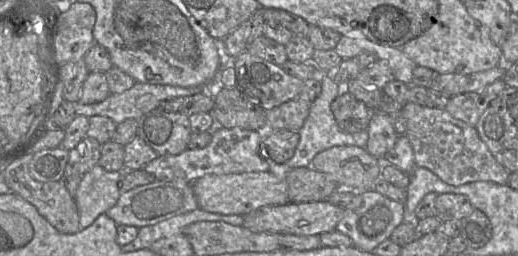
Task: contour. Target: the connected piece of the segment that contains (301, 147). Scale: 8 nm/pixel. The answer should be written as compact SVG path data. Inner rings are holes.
M323 73L323 79L321 79L320 82L322 88L321 93L312 103L310 103L309 115L301 129L298 131L299 143L293 157L282 166L271 162L269 172L272 172L273 174L285 174L287 171L292 169L307 168L318 153L335 146L366 147L368 141L368 134L366 131L354 134L346 133L339 128L334 118L331 111L331 103L341 95L341 93L340 85L332 79L332 73Z

